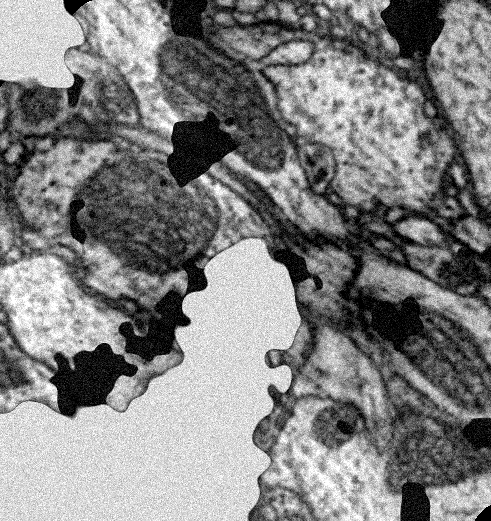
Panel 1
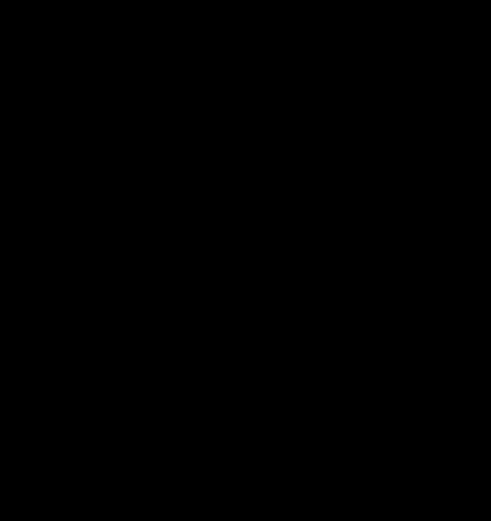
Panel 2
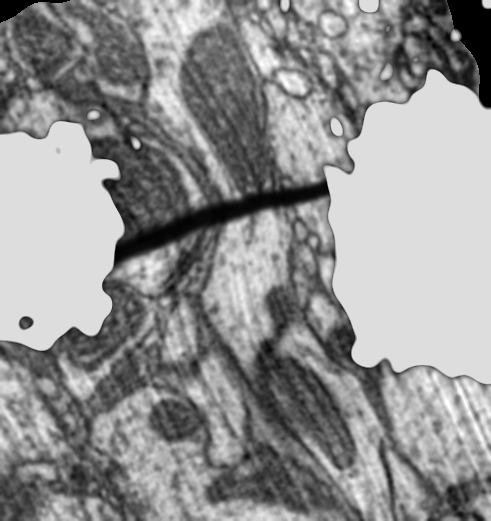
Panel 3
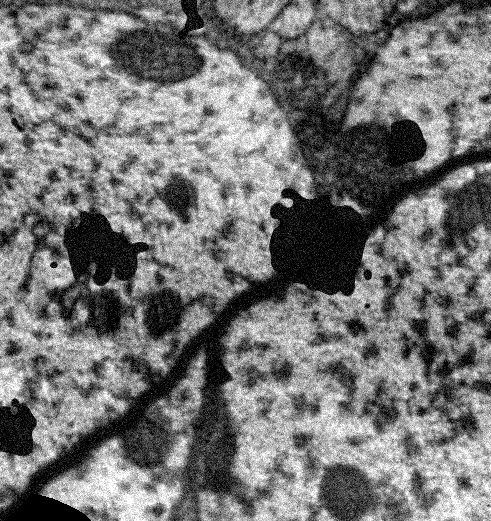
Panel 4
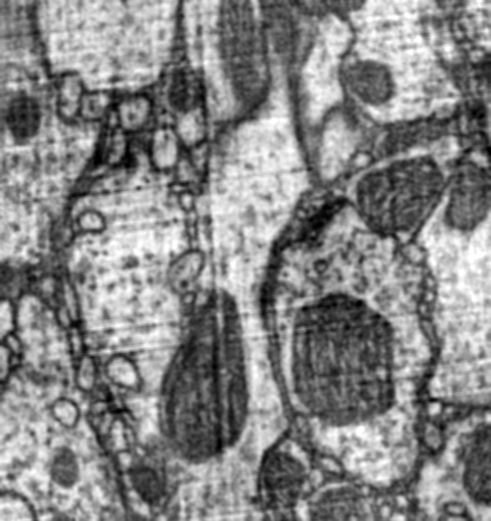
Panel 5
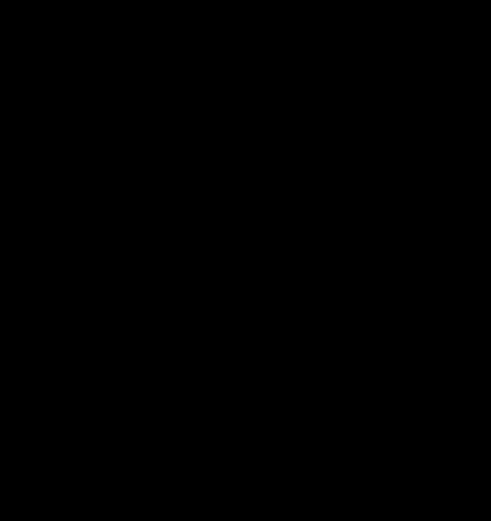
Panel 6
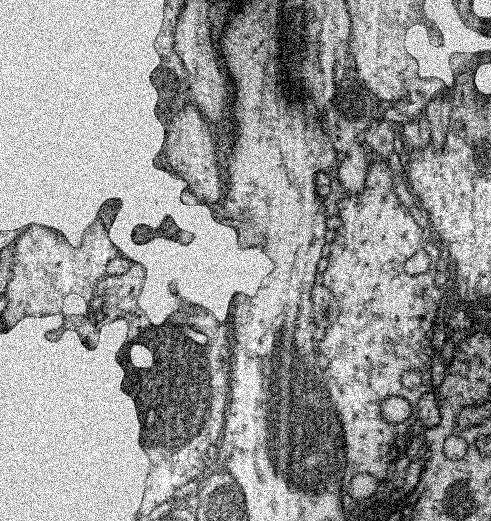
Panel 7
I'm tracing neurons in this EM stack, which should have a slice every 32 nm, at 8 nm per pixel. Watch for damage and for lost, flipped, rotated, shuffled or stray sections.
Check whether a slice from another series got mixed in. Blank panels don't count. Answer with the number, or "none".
4

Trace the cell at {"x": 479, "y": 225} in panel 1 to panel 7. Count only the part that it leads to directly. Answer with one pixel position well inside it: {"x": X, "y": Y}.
{"x": 379, "y": 137}

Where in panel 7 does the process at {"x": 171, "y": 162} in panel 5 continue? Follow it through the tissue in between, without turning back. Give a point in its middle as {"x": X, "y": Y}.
{"x": 351, "y": 172}

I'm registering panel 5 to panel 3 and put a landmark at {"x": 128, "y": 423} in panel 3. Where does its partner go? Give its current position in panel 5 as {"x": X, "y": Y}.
{"x": 414, "y": 97}

